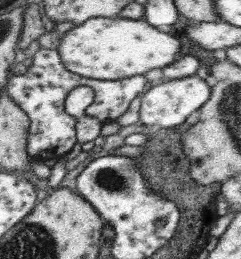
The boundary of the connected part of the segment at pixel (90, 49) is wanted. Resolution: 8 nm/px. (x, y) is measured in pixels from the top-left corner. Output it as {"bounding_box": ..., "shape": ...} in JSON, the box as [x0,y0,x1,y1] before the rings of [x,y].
{"bounding_box":[56,16,180,80],"shape":[[[96,16],[85,20],[82,24],[73,26],[61,35],[56,50],[60,57],[60,64],[72,74],[93,80],[119,80],[143,75],[152,68],[168,66],[175,61],[174,58],[179,54],[180,41],[173,35],[168,35],[168,33],[161,32],[156,27],[150,26],[143,19],[130,20],[120,16],[105,19]]]}

